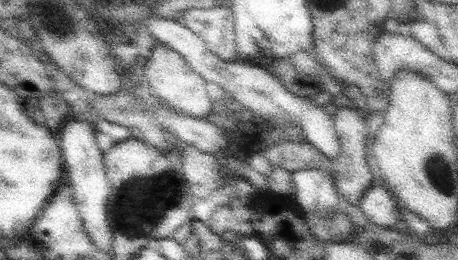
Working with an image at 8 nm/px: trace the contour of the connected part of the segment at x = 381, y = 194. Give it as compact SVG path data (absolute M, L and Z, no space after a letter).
M372 183L368 187L368 191L364 193L358 207L368 217L368 221L372 221L374 225L390 229L400 221L400 211L396 207L396 199L390 197L386 187L380 187L376 183Z

